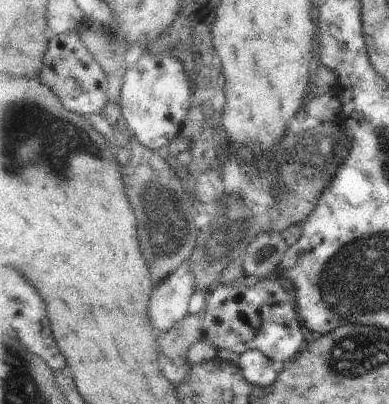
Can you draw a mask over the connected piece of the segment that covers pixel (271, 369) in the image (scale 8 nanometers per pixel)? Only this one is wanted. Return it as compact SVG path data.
M261 350L245 352L238 364L242 367L244 377L255 386L271 387L280 377L281 370L277 363Z

